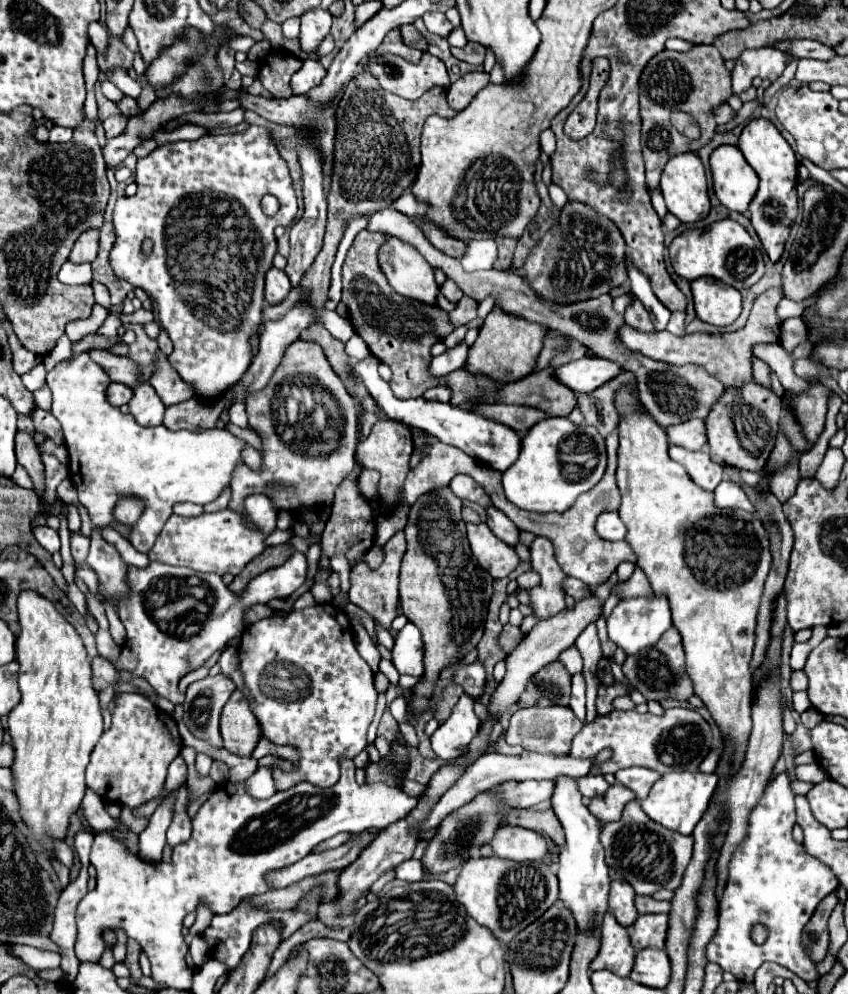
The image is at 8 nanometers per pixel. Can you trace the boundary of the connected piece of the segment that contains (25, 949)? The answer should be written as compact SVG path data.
M11 945L9 947L11 955L19 957L25 965L29 965L31 969L55 969L59 967L59 953L51 953L51 951L41 951L41 949L35 949L35 947L29 947L29 945Z

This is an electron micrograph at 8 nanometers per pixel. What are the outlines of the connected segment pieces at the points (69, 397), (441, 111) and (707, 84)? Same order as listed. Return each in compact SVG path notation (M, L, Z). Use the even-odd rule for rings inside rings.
M87 353L63 361L47 373L47 385L53 391L51 415L61 423L65 445L69 451L69 473L79 491L79 503L91 517L91 551L85 565L97 573L97 597L119 601L129 595L127 563L119 557L115 545L101 537L103 527L115 521L113 509L121 497L137 497L145 509L137 523L131 525L129 543L147 553L161 527L173 513L173 505L181 501L205 505L229 485L231 471L241 459L243 439L227 429L209 431L169 431L167 427L141 427L131 415L123 415L107 401L109 377L99 365L89 361ZM79 461L79 463L77 463Z
M359 73L345 87L341 101L337 105L337 141L335 141L335 171L329 183L329 217L327 217L327 233L323 241L323 249L317 255L311 271L303 277L301 289L293 289L283 303L265 305L263 321L279 319L287 313L293 303L297 303L301 293L311 293L311 301L315 307L323 307L331 281L331 265L335 261L335 253L339 241L343 237L345 225L349 219L357 215L373 215L391 203L413 183L417 177L421 155L419 155L419 135L423 123L429 115L453 117L453 111L447 105L447 89L433 87L417 101L401 99L393 93L385 93L377 81L373 81L369 73Z
M699 45L693 47L687 53L679 51L667 51L663 49L653 57L647 67L641 73L641 87L639 87L639 101L641 101L641 117L643 117L643 129L641 137L643 141L643 157L645 157L645 167L647 167L647 189L657 189L659 187L659 175L663 171L663 165L677 153L683 151L693 151L697 153L701 147L705 147L717 129L717 123L713 123L711 109L727 101L731 95L731 71L725 67L725 61L721 53L717 53L715 47L711 45ZM675 111L685 111L689 113L699 129L701 137L697 141L691 141L683 137L677 129L673 129L669 115Z

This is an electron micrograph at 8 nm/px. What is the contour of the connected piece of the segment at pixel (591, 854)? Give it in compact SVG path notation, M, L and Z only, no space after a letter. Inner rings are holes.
M559 777L555 793L551 797L553 811L559 817L565 829L565 845L561 847L557 879L559 879L559 901L573 913L577 925L589 931L599 939L599 929L603 921L603 913L607 911L607 895L609 895L609 867L605 863L603 845L599 841L601 829L597 819L589 813L589 809L581 803L581 793L573 777Z

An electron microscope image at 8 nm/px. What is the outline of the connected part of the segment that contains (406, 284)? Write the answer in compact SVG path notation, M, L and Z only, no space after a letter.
M389 237L381 247L379 265L389 285L399 295L427 305L437 305L439 287L435 283L433 269L417 249L395 237Z

